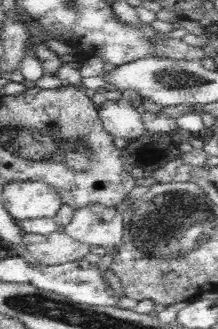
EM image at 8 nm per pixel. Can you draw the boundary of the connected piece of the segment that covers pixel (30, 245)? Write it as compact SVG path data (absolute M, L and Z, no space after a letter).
M63 229L48 235L24 233L23 241L30 256L45 267L82 260L90 252L89 246L80 244Z

